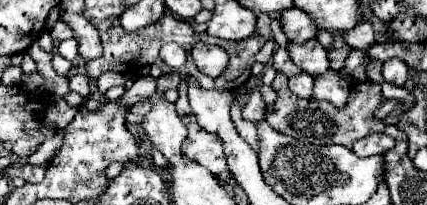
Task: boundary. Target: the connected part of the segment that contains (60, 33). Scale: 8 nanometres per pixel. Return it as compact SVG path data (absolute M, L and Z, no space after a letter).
M58 20L56 24L54 24L54 28L52 28L52 38L54 40L58 40L58 42L62 42L62 40L66 40L66 38L72 38L74 34L72 34L72 30L68 28L68 24L64 22L64 20Z

